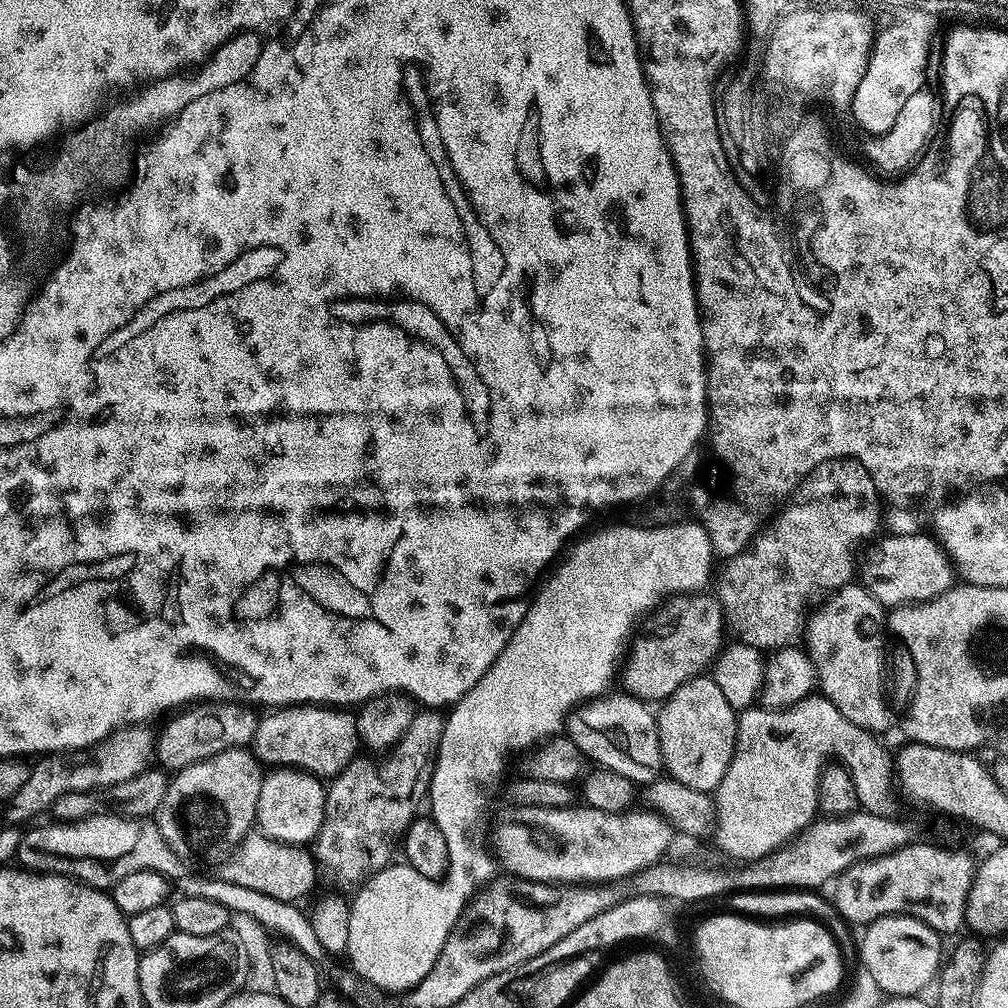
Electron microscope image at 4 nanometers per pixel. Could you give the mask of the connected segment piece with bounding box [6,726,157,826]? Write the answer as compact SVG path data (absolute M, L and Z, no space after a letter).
M129 726L120 728L117 732L112 732L104 740L92 744L89 748L72 748L68 752L50 752L39 757L41 768L30 767L30 778L26 778L26 783L18 789L18 794L14 798L6 801L8 808L7 823L12 826L24 826L35 816L40 816L43 812L47 813L51 809L52 803L62 794L71 792L90 792L102 788L109 788L111 784L118 782L130 782L138 774L149 771L156 760L156 737L155 731L151 732L148 726Z

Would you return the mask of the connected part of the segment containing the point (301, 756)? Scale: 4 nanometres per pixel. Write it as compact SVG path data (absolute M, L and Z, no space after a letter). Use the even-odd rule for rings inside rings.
M284 706L269 712L272 713L261 719L256 736L250 745L251 751L255 752L261 765L301 768L313 776L331 778L338 775L349 762L357 759L356 748L361 747L361 742L356 729L356 718L351 711L341 710L336 706Z

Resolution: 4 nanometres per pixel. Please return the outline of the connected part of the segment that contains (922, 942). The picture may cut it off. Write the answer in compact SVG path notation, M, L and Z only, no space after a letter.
M883 916L873 924L863 929L864 937L858 940L858 960L862 968L870 972L871 977L878 982L881 990L889 997L905 996L919 997L923 988L937 979L940 965L942 963L942 952L940 956L941 933L934 931L926 922L922 922L913 916Z

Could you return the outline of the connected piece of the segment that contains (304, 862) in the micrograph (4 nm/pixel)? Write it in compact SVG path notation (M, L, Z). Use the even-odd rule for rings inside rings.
M253 830L231 856L219 865L218 876L234 886L246 886L249 890L258 890L258 894L270 894L270 898L300 902L316 884L316 868L318 861L307 847L287 844Z

